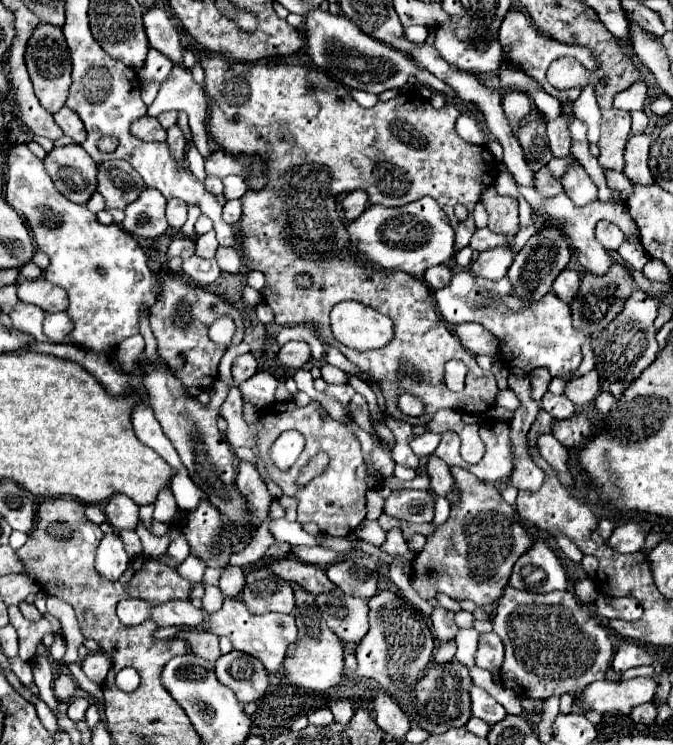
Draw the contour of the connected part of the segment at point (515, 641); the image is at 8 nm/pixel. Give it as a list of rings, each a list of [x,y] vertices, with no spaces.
[[[505,587],[503,597],[497,601],[493,615],[493,631],[501,637],[505,645],[505,661],[501,667],[501,681],[505,687],[513,689],[521,699],[549,699],[561,697],[563,693],[581,695],[585,687],[597,679],[605,679],[605,673],[611,667],[613,645],[607,637],[607,631],[599,625],[599,621],[577,603],[575,595],[569,591],[553,591],[553,593],[529,593],[515,591],[513,587]]]

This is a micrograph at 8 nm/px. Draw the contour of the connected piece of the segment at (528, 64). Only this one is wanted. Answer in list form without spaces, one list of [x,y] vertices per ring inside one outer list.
[[[509,11],[509,13],[505,15],[505,19],[503,19],[503,23],[501,23],[501,29],[499,29],[499,41],[501,41],[503,51],[505,51],[505,61],[509,61],[509,65],[517,67],[519,71],[523,71],[523,73],[527,73],[529,77],[533,77],[535,81],[539,81],[539,83],[543,85],[543,89],[545,89],[551,97],[555,97],[555,99],[559,99],[559,101],[561,101],[561,99],[569,99],[569,103],[573,103],[573,101],[581,95],[581,89],[577,87],[577,89],[559,91],[559,89],[555,89],[555,87],[549,85],[549,81],[547,81],[547,77],[545,77],[545,71],[547,71],[547,67],[551,65],[553,59],[559,59],[559,57],[565,57],[565,55],[573,55],[573,57],[577,57],[579,63],[581,63],[585,69],[589,69],[589,71],[597,71],[597,67],[599,67],[597,59],[591,55],[591,51],[589,51],[587,47],[567,45],[567,43],[561,43],[561,41],[557,41],[557,39],[553,39],[553,37],[541,33],[541,31],[533,25],[531,17],[529,17],[527,13],[523,13],[523,11]]]

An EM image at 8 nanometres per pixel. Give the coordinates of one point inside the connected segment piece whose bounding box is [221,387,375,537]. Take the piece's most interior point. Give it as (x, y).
(337, 501)

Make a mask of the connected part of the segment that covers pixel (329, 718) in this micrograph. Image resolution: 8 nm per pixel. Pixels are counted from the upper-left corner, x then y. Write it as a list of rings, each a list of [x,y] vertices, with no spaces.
[[[323,707],[323,709],[317,709],[309,715],[309,725],[319,725],[319,727],[325,727],[325,725],[331,725],[333,723],[333,713]]]

